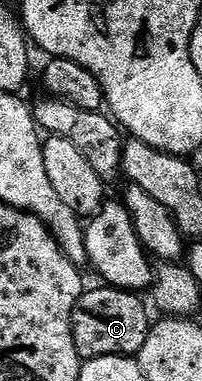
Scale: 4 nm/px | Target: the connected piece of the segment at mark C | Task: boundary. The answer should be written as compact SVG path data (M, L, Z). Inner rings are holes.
M99 285L85 290L80 296L78 305L74 305L72 314L72 332L74 345L78 349L81 360L98 357L139 356L142 345L146 345L146 337L152 331L153 316L148 316L149 304L143 303L141 296L135 291L122 291L118 287Z

